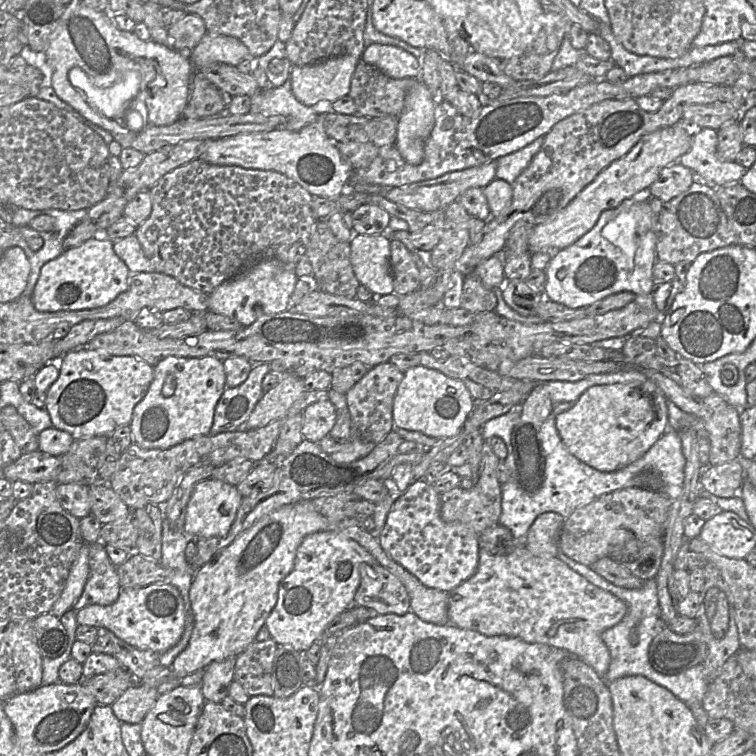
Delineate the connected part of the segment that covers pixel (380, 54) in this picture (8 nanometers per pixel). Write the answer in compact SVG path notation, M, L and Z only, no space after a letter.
M370 44L365 47L360 60L396 79L419 78L421 72L419 60L412 53L394 45Z

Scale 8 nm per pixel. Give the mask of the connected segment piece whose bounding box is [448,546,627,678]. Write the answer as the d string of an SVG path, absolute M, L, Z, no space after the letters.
M525 546L517 547L508 555L493 555L480 548L476 572L449 594L449 624L485 636L517 637L528 643L543 643L567 650L591 666L601 678L611 663L602 634L618 624L627 613L624 601L595 586L558 557L537 557Z

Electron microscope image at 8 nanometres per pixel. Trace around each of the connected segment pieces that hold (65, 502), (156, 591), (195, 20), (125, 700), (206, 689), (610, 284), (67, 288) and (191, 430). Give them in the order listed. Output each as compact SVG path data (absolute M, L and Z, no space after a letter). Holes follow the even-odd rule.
M57 484L55 493L60 505L74 517L81 519L92 514L89 485Z
M155 583L141 588L122 588L118 599L111 605L89 605L77 611L78 625L104 628L114 633L119 639L141 650L161 654L180 640L185 628L185 605L178 589L171 584Z
M186 14L170 28L170 46L180 53L191 53L207 33L203 19L197 14Z
M136 684L129 687L111 707L122 723L138 724L154 706L159 695L157 688Z
M236 657L211 662L204 671L201 690L206 702L221 703L234 680Z
M648 192L637 193L618 207L602 212L590 231L569 247L555 251L544 271L544 297L569 308L579 308L622 291L635 295L652 293L655 288L652 270L657 257L654 215L649 198ZM560 269L565 271L561 280L557 277Z
M100 232L83 244L66 249L59 257L46 262L40 271L39 279L32 293L32 303L41 312L61 310L94 309L107 305L130 284L131 272L126 263L114 251L114 242L106 238L106 232Z
M168 356L154 366L154 378L146 395L134 409L129 424L132 441L145 449L168 449L187 439L209 435L214 419L214 411L226 389L226 373L223 361L211 356L179 357Z

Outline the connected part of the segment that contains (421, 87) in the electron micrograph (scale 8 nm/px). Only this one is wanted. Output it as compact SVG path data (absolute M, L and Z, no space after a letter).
M417 79L405 98L397 127L396 147L409 164L419 165L423 161L425 140L435 123L436 103L428 87Z

